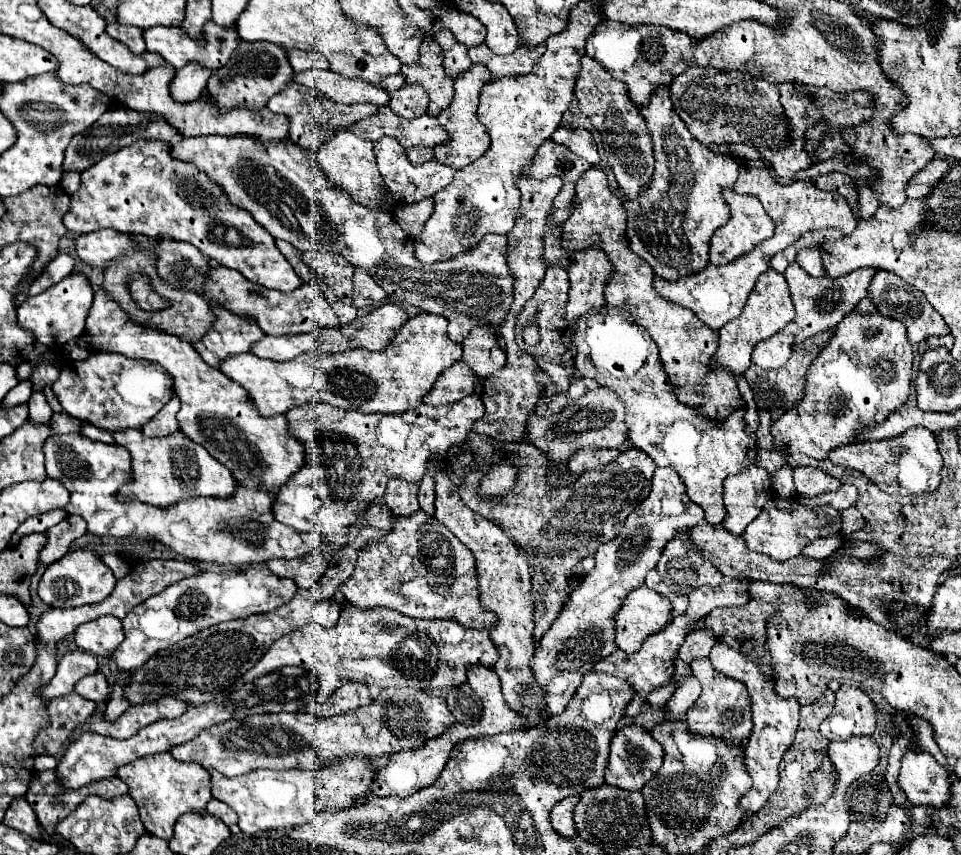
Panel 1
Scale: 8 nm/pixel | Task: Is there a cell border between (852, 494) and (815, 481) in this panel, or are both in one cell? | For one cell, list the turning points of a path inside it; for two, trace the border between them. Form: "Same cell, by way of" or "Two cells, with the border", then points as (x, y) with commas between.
Two cells, with the border (798, 495), (813, 497), (822, 494), (823, 492), (836, 490), (837, 488), (840, 488), (842, 484)

